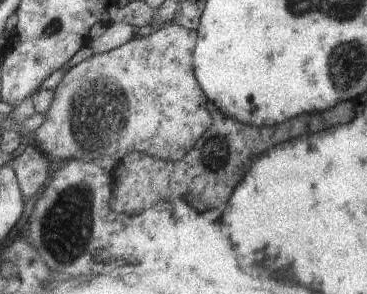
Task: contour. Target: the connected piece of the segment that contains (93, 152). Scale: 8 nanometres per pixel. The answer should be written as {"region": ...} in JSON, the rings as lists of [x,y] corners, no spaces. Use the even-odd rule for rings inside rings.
{"region":[[[171,22],[163,24],[149,36],[135,37],[113,50],[95,54],[71,67],[54,88],[53,101],[45,113],[46,119],[35,132],[40,149],[54,165],[71,159],[94,161],[101,158],[109,158],[116,163],[123,159],[128,151],[171,160],[172,163],[181,160],[188,149],[192,149],[203,136],[203,132],[213,124],[213,116],[209,116],[205,108],[205,94],[201,92],[191,66],[191,52],[196,48],[197,38],[196,29],[183,28]],[[193,106],[197,108],[195,126],[191,110]],[[153,118],[159,118],[155,126]]]}

